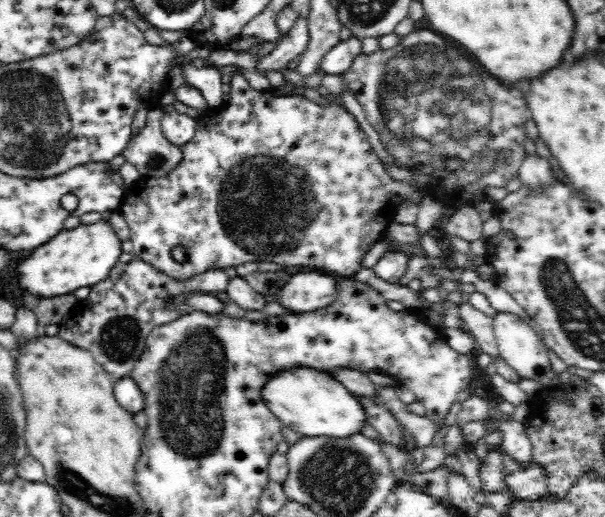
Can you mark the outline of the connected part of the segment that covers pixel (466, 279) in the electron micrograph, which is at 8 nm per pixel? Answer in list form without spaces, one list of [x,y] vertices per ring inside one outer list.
[[[464,270],[460,280],[464,284],[474,284],[476,290],[486,296],[488,304],[492,310],[496,310],[496,314],[500,312],[508,312],[508,314],[516,314],[520,318],[530,318],[530,314],[512,298],[512,294],[508,294],[502,286],[498,286],[494,280],[492,282],[486,282],[482,278],[478,278],[478,274],[474,270]]]

